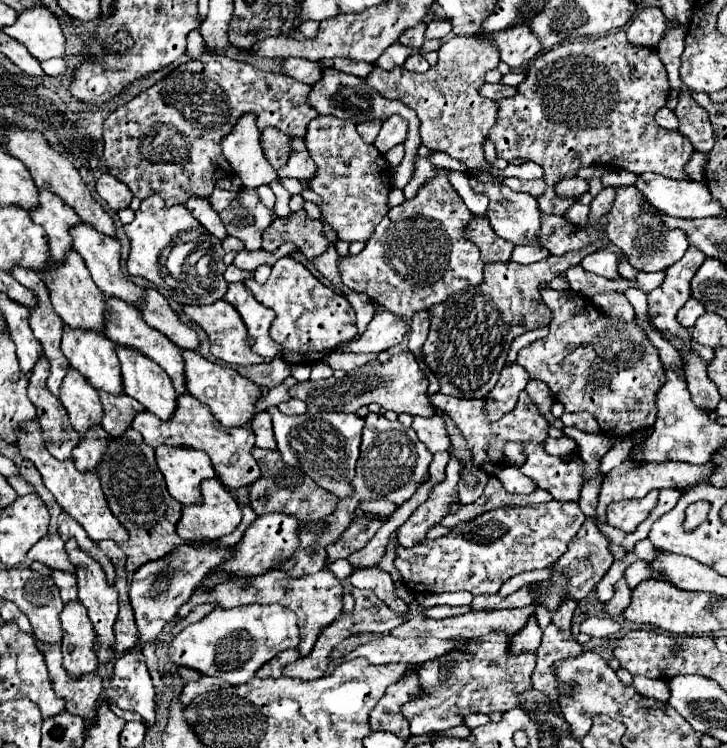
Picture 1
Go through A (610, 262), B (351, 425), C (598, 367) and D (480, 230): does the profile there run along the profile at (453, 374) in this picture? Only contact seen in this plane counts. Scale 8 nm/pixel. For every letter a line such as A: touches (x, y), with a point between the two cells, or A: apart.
A: touches (587, 254)
B: apart
C: touches (542, 297)
D: touches (497, 261)

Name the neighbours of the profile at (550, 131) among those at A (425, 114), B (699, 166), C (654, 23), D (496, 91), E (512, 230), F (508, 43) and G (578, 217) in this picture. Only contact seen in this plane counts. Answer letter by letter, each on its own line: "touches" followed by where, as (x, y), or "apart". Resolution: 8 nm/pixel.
A: touches (495, 116)
B: touches (686, 162)
C: touches (637, 45)
D: touches (509, 97)
E: touches (538, 205)
F: touches (533, 58)
G: touches (570, 208)

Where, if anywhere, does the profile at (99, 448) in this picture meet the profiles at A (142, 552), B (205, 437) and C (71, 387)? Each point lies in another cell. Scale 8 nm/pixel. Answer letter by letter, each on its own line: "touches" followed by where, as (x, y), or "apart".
A: touches (103, 455)
B: apart
C: touches (90, 429)

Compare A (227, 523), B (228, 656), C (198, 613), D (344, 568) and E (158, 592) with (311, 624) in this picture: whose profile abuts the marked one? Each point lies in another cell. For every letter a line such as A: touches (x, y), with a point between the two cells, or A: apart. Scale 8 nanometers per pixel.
A: apart
B: touches (270, 604)
C: touches (198, 605)
D: touches (333, 574)
E: touches (184, 603)

